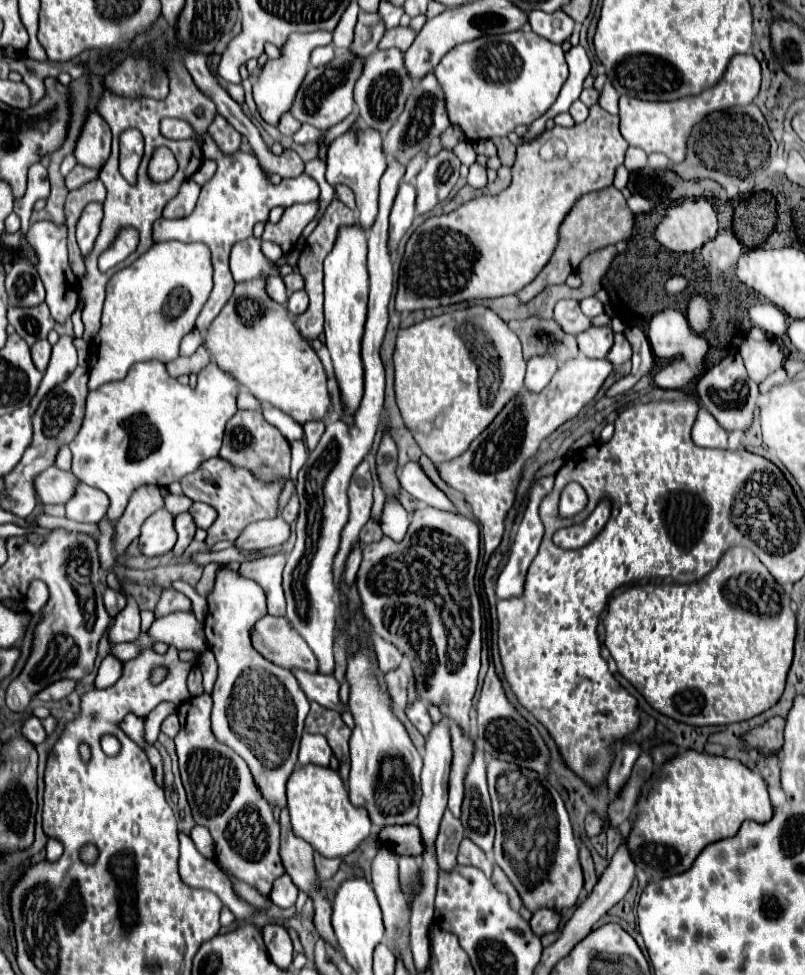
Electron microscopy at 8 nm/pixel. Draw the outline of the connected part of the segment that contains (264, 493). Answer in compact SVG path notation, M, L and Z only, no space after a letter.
M212 457L208 461L204 461L204 465L200 465L200 469L196 469L196 473L188 473L186 477L182 477L180 485L184 489L184 495L188 495L192 501L204 501L204 503L216 507L218 519L208 529L208 537L206 537L206 545L212 547L214 543L218 543L222 539L236 541L236 537L240 537L240 533L246 529L246 525L250 525L254 521L276 517L278 495L284 487L284 481L260 483L258 479L254 479L250 475L250 471L234 469L224 459Z

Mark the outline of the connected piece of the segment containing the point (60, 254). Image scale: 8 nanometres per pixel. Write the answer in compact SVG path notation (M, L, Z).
M54 221L32 223L26 233L26 241L38 259L34 267L46 287L46 305L50 307L50 313L58 323L66 323L66 319L78 307L78 277L72 273L70 263L66 259L66 225L56 225Z

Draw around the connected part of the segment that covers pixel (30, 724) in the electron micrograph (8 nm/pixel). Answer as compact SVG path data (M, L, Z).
M34 715L24 723L22 731L24 731L24 737L26 737L30 743L34 743L34 745L46 741L46 731L44 731L44 727L42 727L42 721L40 721L38 717L34 717Z

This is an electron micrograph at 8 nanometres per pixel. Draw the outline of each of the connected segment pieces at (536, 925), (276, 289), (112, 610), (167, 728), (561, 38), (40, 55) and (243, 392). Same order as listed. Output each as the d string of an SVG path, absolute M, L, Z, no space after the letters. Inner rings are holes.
M540 909L532 915L530 919L530 927L536 935L544 935L550 931L556 931L560 925L560 913L556 913L554 909Z
M272 275L272 277L268 277L268 281L266 281L266 291L268 291L268 295L270 295L274 301L278 301L280 305L286 305L286 303L288 303L288 291L286 291L286 285L284 285L282 275Z
M106 589L104 605L106 605L106 611L110 613L110 617L116 617L126 607L126 597L116 593L116 591L112 591L112 589Z
M172 713L172 715L168 715L168 717L164 719L164 723L162 723L162 733L166 733L168 737L176 737L176 735L178 735L178 717L176 717L176 713Z
M532 11L528 13L528 23L534 33L542 35L544 39L562 45L566 39L570 39L574 31L574 21L564 11L544 13L544 11Z
M30 39L28 49L26 49L26 55L28 55L30 59L36 59L36 61L46 61L46 59L48 59L48 55L46 55L44 47L42 47L36 39Z
M240 389L240 393L238 393L238 409L262 411L262 403L260 403L256 397L252 397L252 395L248 393L248 389Z

